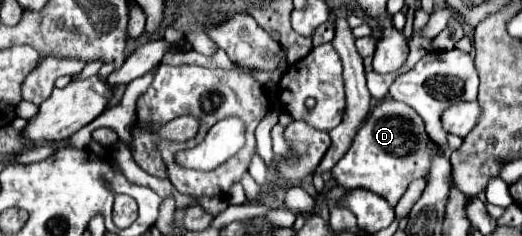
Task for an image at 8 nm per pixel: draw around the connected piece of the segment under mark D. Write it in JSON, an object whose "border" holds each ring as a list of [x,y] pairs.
{"border":[[[385,99],[369,113],[361,129],[357,131],[353,145],[343,155],[343,159],[331,169],[337,183],[345,187],[361,187],[375,191],[389,201],[391,207],[399,203],[409,183],[415,179],[425,179],[431,171],[433,157],[441,157],[445,151],[431,145],[425,131],[423,119],[407,103]]]}

